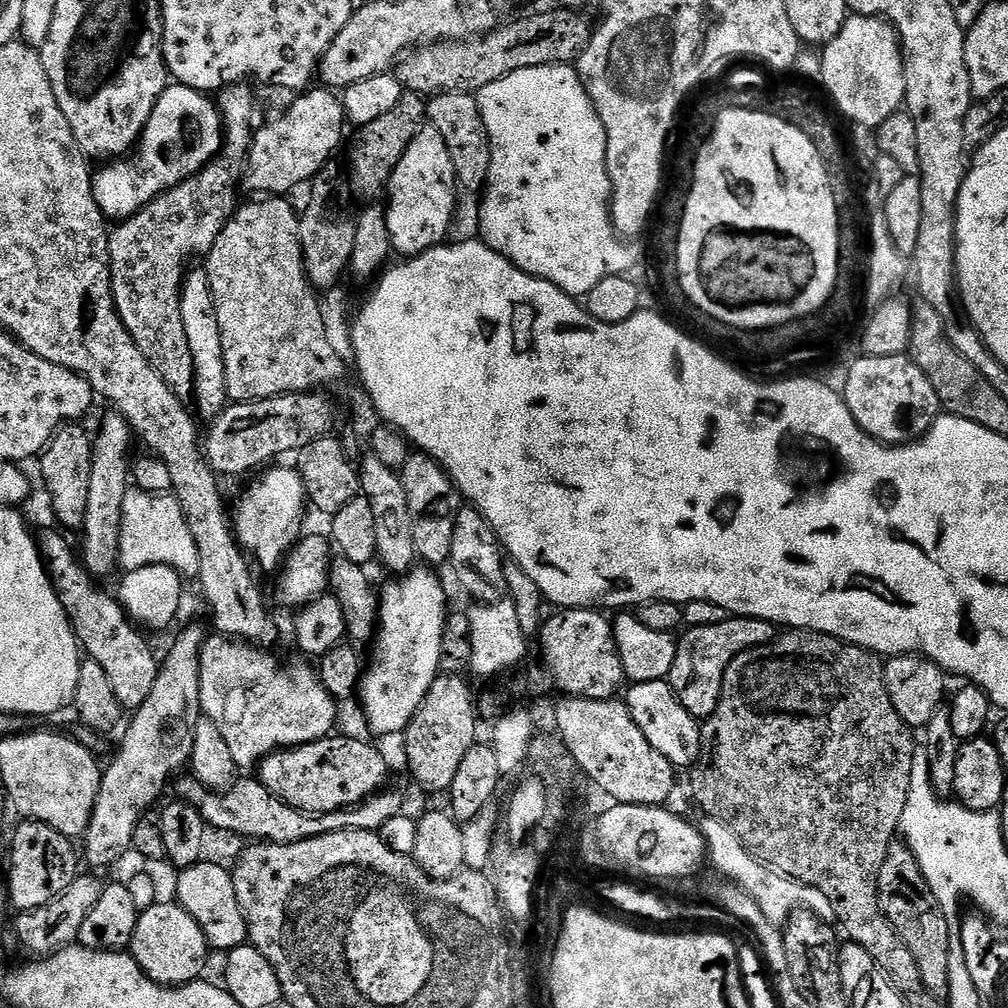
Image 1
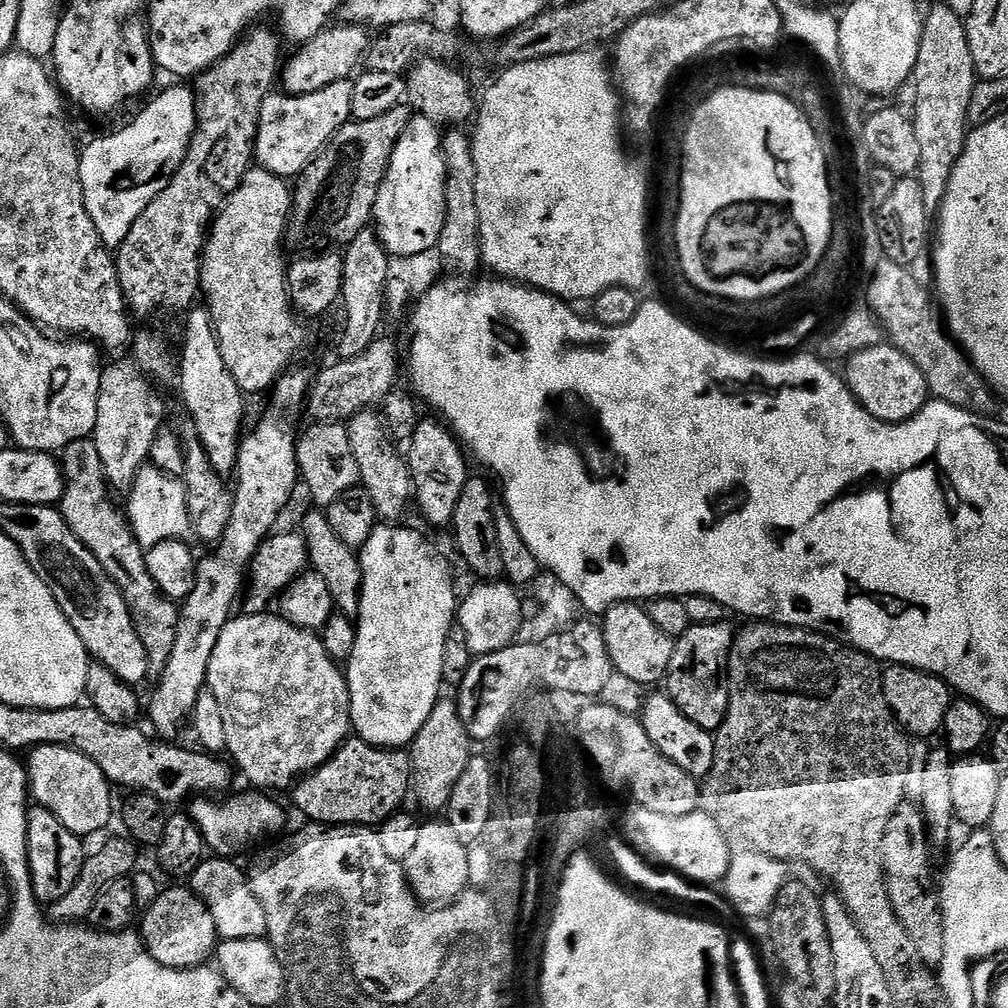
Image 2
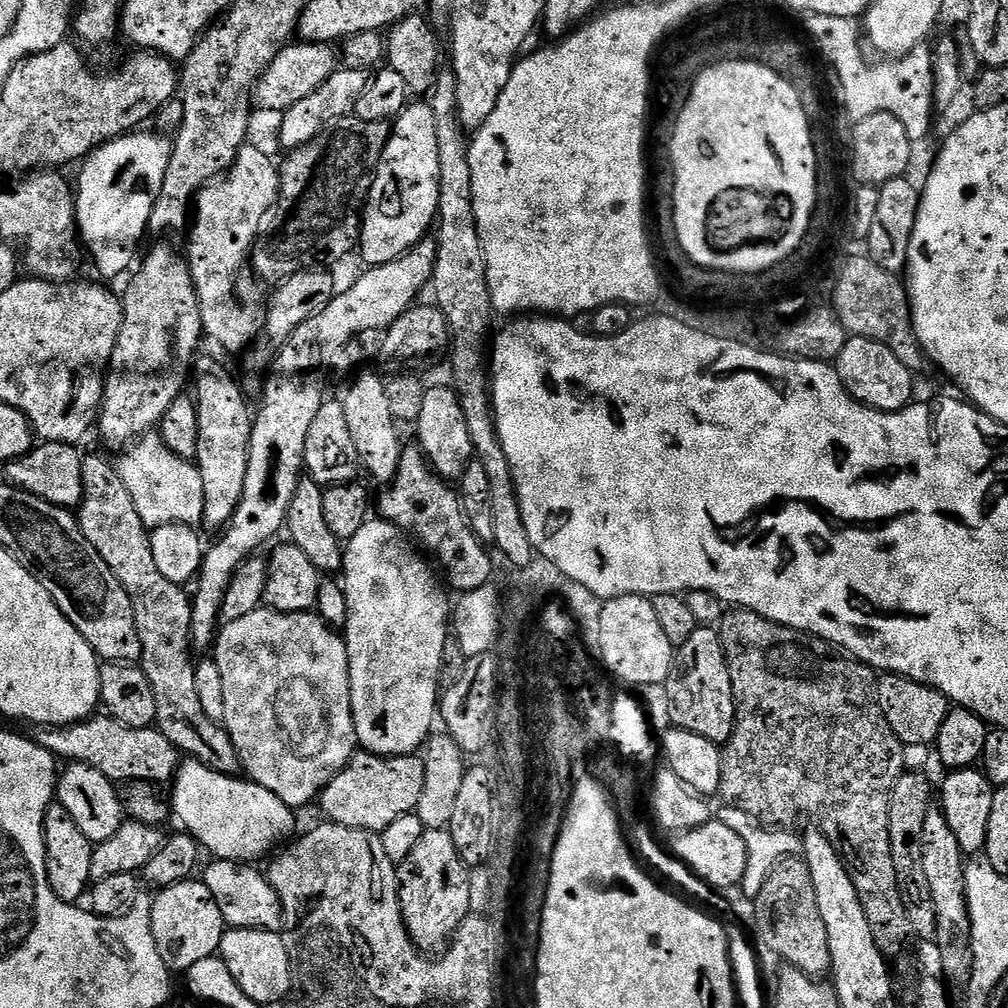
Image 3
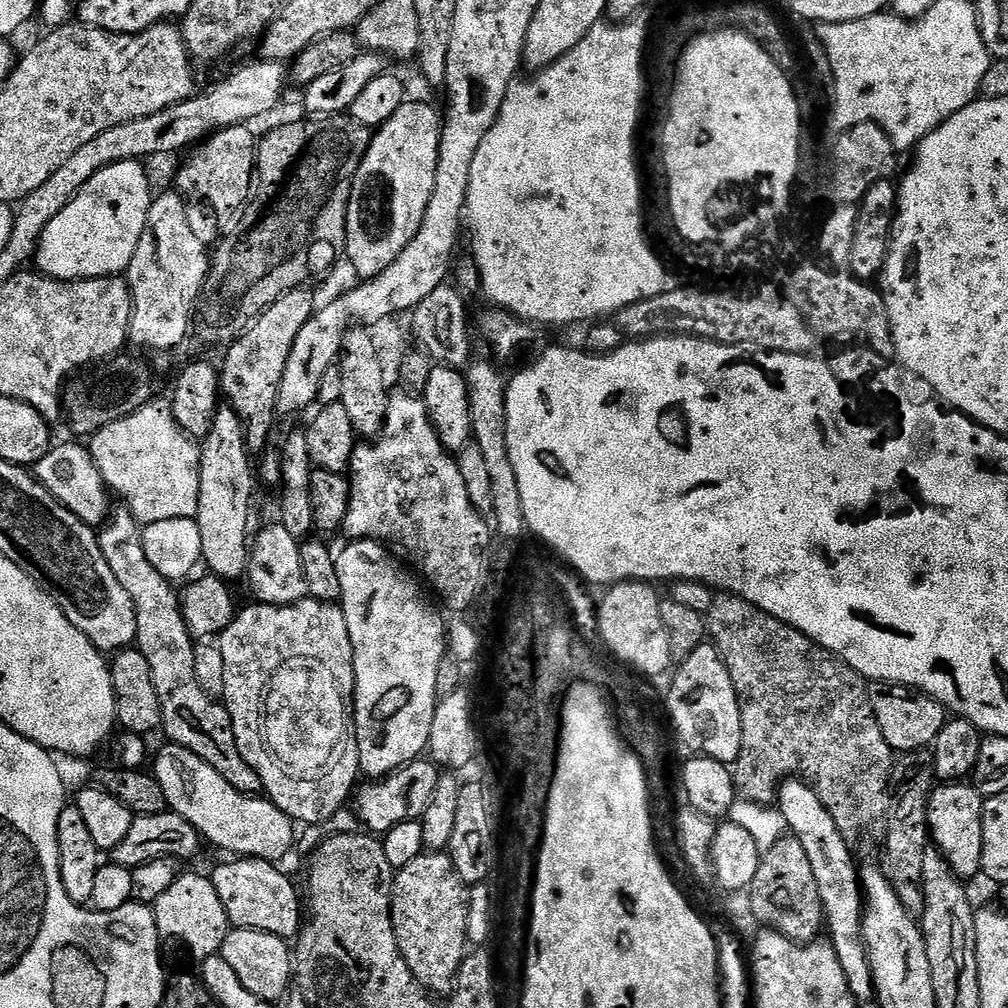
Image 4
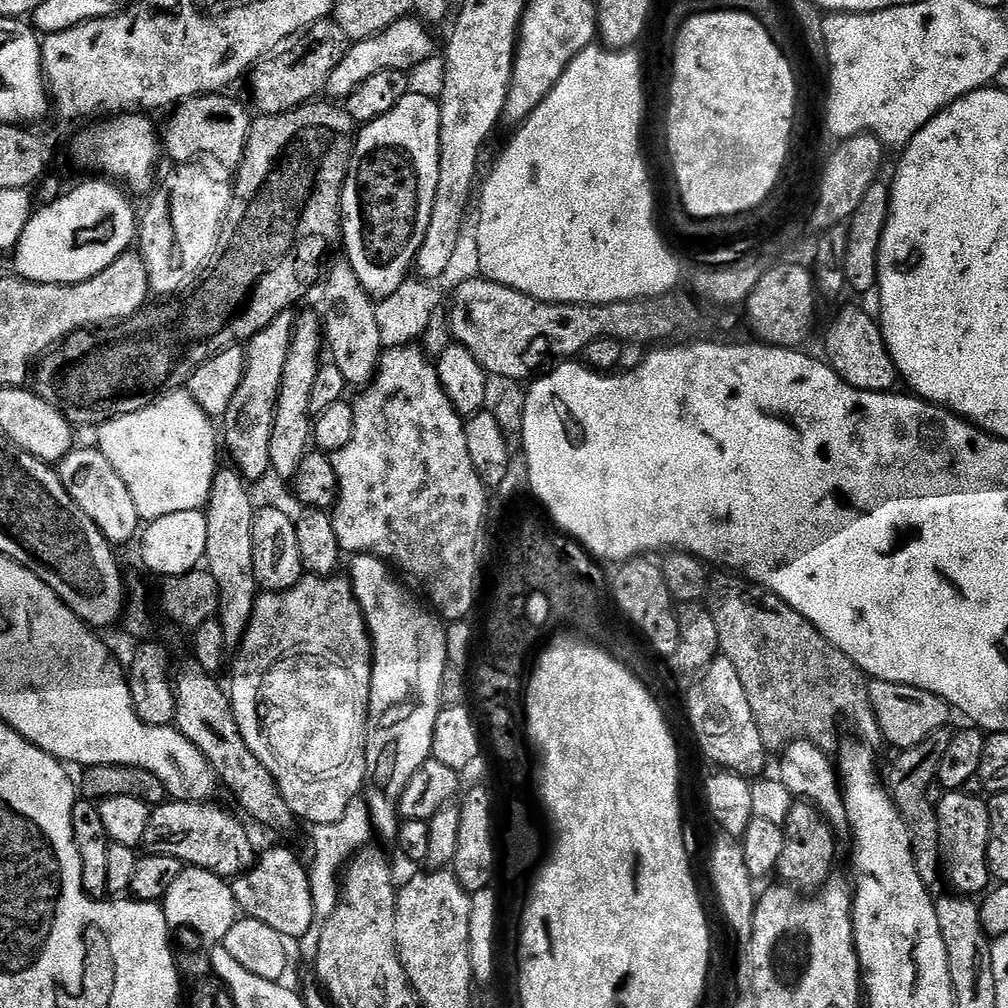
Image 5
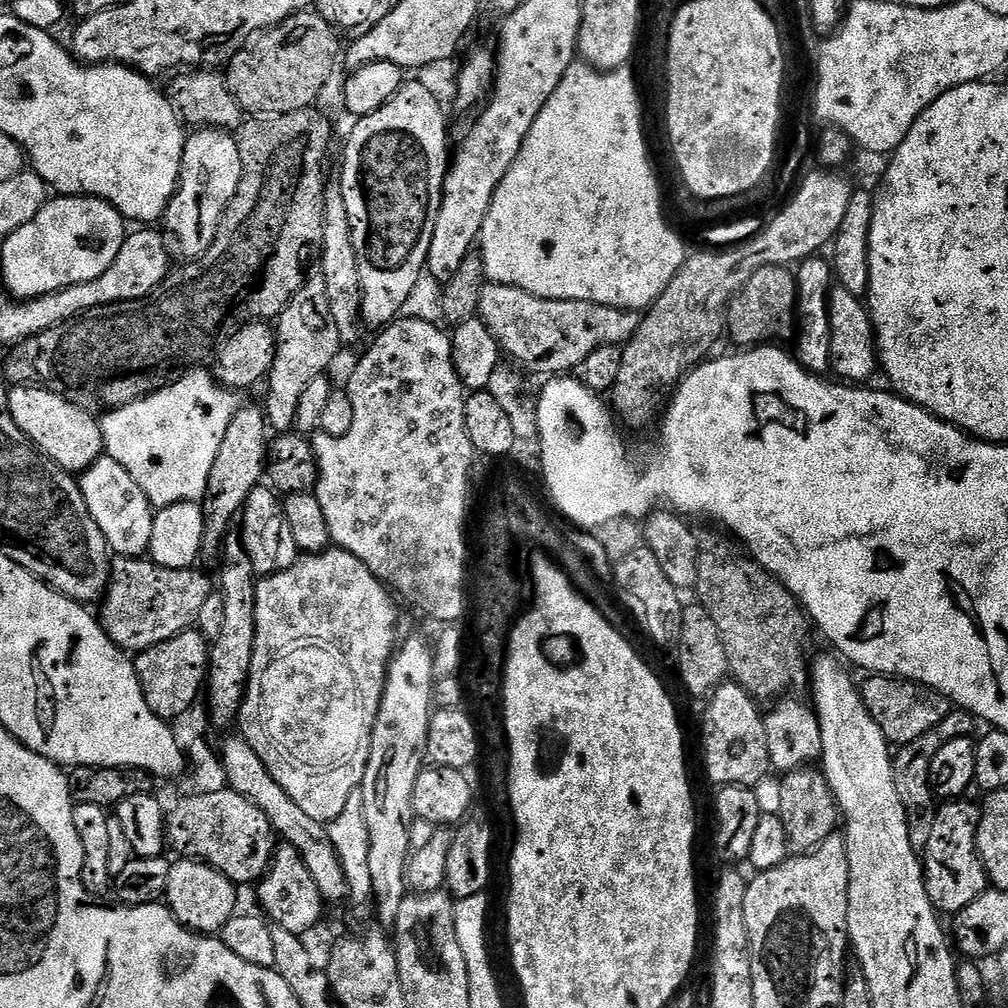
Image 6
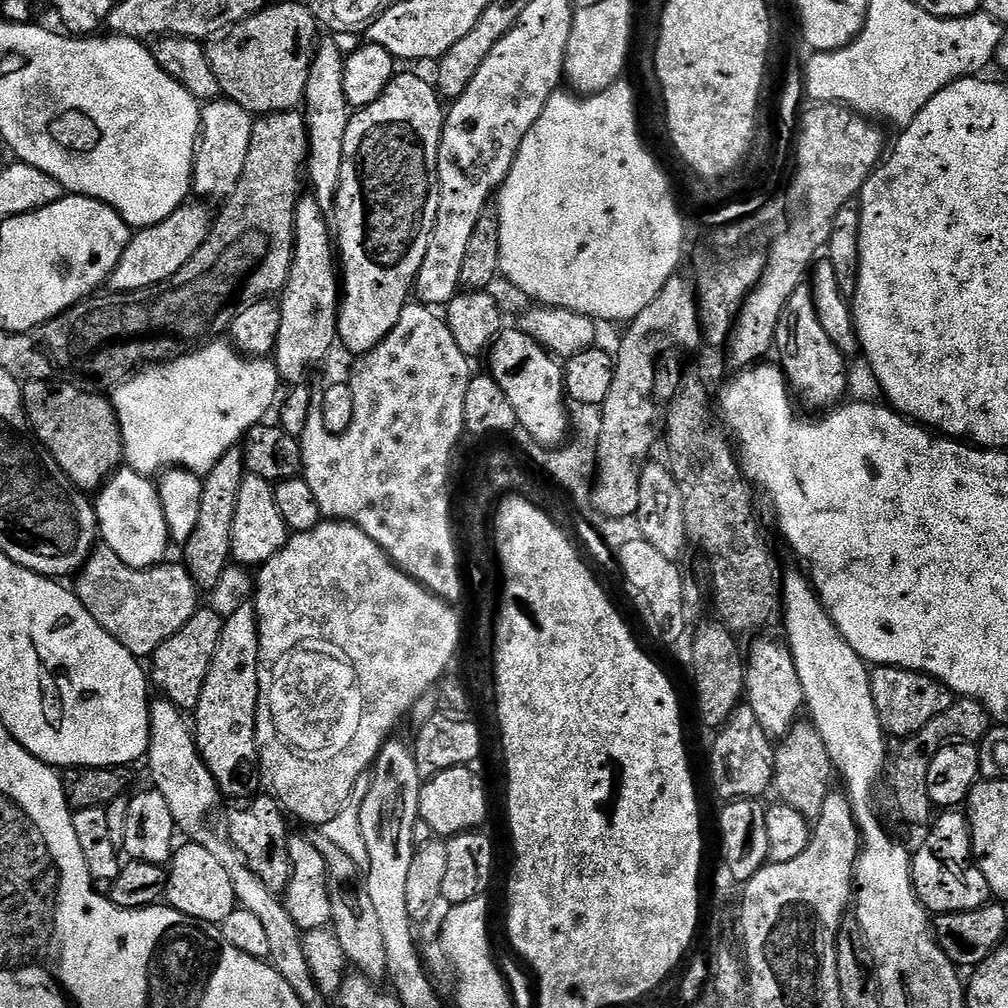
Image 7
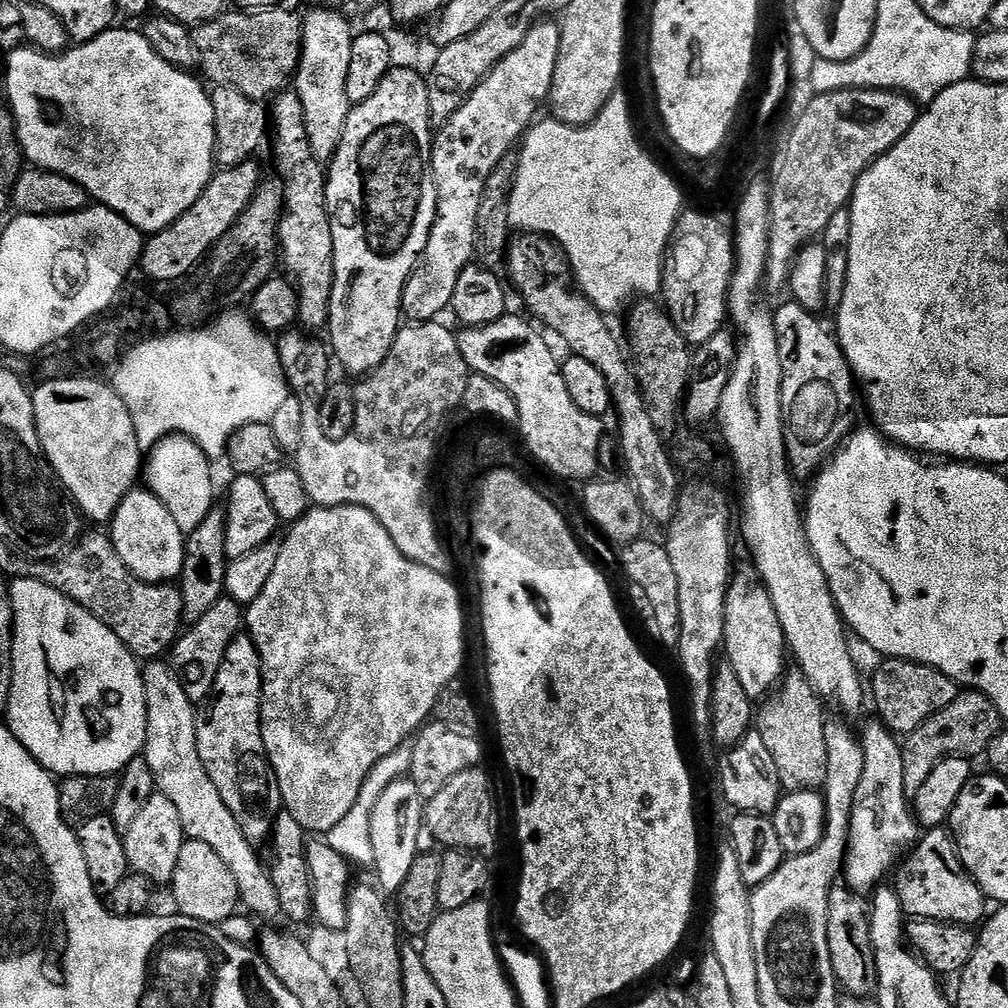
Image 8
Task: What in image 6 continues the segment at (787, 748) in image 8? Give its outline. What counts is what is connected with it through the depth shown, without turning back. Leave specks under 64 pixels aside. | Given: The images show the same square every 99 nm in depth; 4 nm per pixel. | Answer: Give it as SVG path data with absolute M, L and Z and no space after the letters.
M816 766L795 768L792 772L783 773L781 780L784 781L780 784L780 809L778 809L778 815L784 821L788 843L797 853L811 852L825 838L837 831L836 823L841 823L842 813L840 811L840 805L836 803L836 795L830 790L828 780L824 777L823 771Z

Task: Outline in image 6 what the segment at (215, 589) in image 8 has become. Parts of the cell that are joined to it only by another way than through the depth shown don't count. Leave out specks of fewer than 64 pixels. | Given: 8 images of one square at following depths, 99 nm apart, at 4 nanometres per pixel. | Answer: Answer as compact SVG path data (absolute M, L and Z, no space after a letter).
M237 407L234 418L230 418L230 426L226 426L226 438L222 438L222 446L218 446L218 458L214 458L214 466L210 469L210 478L204 491L202 507L204 510L204 550L203 559L212 560L221 555L226 537L230 529L228 524L232 523L243 513L244 504L250 498L255 488L261 487L266 476L266 461L270 447L269 425L266 423L266 412L263 407L244 408Z

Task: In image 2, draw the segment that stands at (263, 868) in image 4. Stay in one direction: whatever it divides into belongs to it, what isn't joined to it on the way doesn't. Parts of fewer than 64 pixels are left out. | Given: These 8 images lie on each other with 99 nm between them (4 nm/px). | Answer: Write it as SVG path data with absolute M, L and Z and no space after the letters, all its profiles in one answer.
M206 858L198 866L198 870L192 872L190 888L208 908L220 940L258 940L267 933L262 904L254 898L248 886L245 869L240 869L231 859Z

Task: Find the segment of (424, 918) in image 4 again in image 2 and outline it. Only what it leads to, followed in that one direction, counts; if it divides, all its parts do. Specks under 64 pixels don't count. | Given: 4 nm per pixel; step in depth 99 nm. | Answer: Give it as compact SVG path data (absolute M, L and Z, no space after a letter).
M432 818L429 824L420 824L418 839L414 850L402 863L404 877L408 879L408 887L416 899L424 906L443 906L457 900L469 887L469 863L467 854L469 845L463 844L454 835L454 829L448 825L447 819Z

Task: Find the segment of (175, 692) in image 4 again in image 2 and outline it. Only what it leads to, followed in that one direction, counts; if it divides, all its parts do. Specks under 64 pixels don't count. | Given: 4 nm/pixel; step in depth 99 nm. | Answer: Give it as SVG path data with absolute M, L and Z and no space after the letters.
M95 439L79 440L71 444L69 448L65 448L62 453L62 467L64 469L64 497L61 498L58 507L61 514L64 515L66 526L70 526L70 530L78 538L78 542L82 542L82 546L86 546L90 550L90 554L94 554L94 558L98 558L104 573L118 586L118 590L130 610L134 630L138 634L142 646L146 646L148 667L153 673L159 674L163 672L166 662L170 662L170 653L174 650L174 638L178 635L180 609L177 601L163 596L160 593L160 587L154 582L154 578L150 578L144 561L145 551L136 540L127 515L122 511L121 505L119 508L108 497L110 485L102 470L102 460L98 458L98 446Z

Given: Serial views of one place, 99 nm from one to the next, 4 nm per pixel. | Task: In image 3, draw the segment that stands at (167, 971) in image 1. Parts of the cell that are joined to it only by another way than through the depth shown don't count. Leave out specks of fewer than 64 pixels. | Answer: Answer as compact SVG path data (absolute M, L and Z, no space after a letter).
M199 879L183 880L169 888L159 889L152 902L150 917L154 942L162 962L176 974L195 969L195 964L208 960L220 951L220 943L226 931L222 910L214 902L214 894Z

